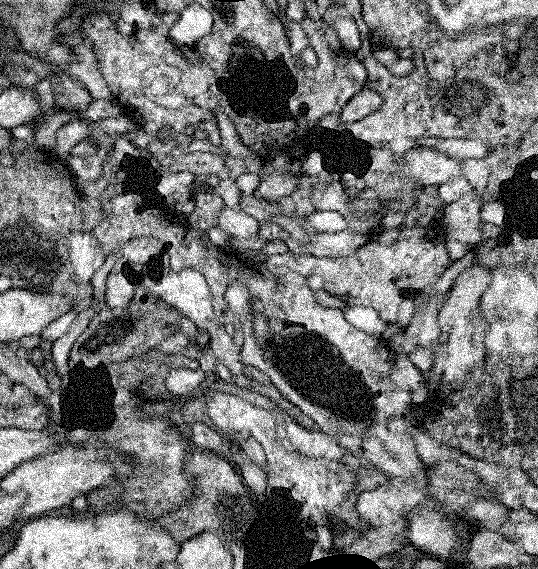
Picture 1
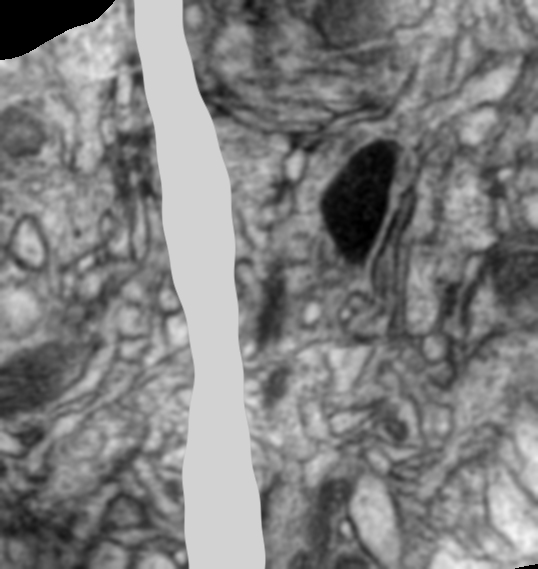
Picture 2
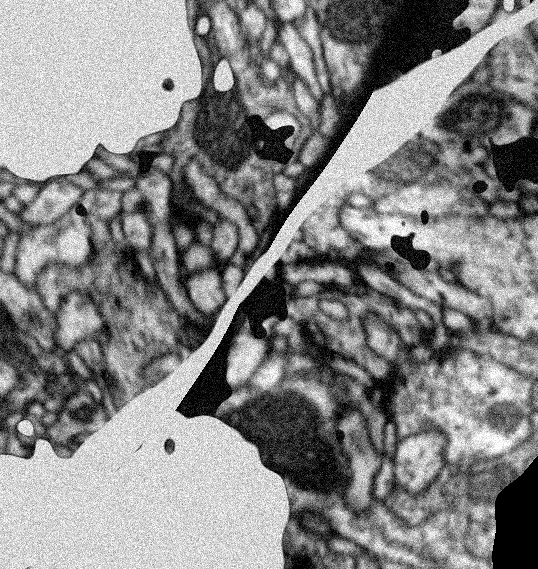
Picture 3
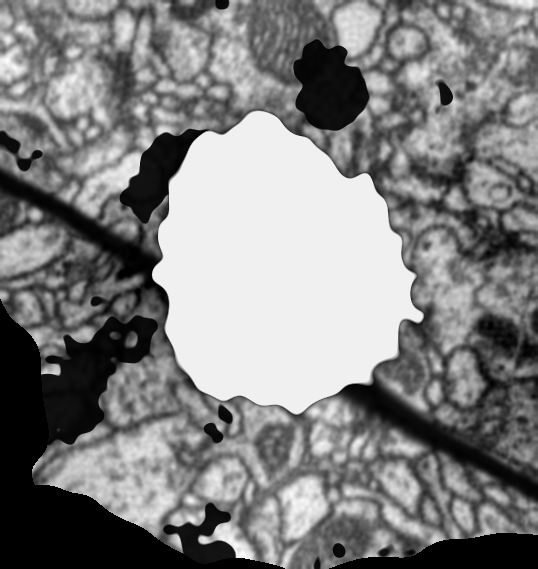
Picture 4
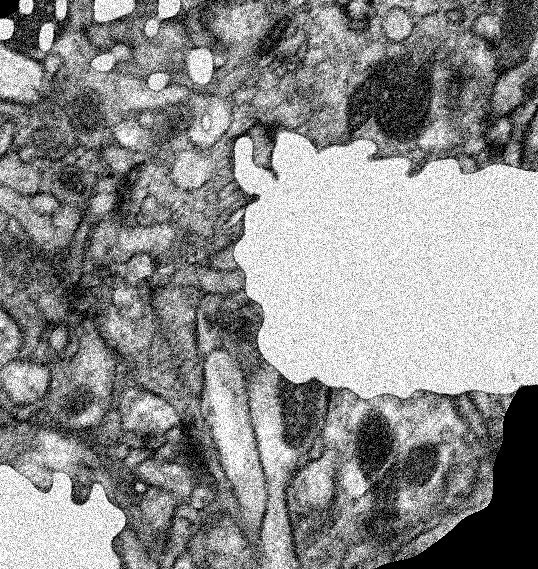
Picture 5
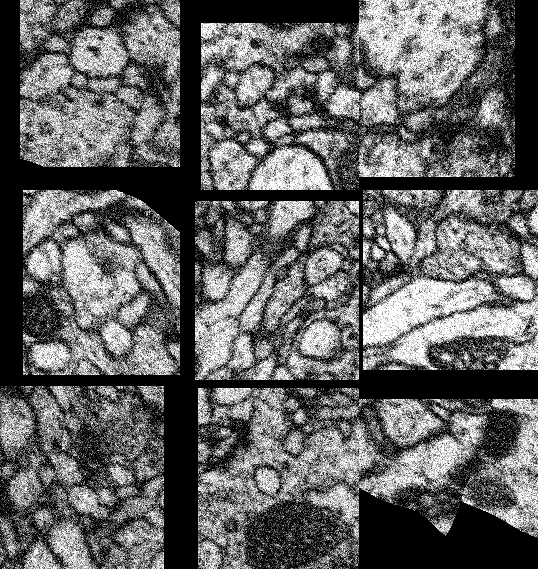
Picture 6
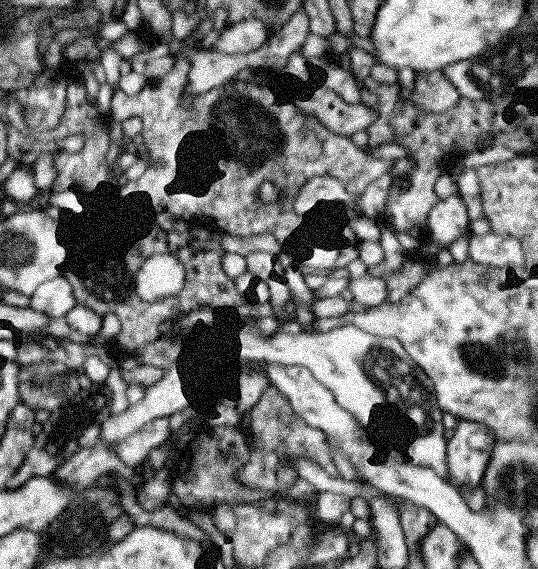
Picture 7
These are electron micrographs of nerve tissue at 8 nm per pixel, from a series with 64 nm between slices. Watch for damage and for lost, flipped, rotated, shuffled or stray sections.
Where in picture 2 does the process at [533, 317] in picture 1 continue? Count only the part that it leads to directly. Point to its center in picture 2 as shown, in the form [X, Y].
[266, 45]

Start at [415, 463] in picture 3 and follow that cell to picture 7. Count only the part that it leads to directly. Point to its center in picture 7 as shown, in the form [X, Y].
[469, 452]

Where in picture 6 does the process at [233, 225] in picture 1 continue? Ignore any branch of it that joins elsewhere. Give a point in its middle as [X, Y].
[323, 263]

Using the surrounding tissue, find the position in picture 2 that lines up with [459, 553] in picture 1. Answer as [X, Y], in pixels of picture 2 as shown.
[514, 61]

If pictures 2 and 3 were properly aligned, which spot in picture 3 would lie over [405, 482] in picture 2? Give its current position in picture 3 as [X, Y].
[23, 411]

